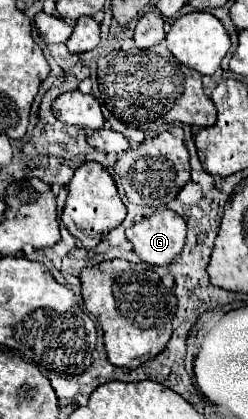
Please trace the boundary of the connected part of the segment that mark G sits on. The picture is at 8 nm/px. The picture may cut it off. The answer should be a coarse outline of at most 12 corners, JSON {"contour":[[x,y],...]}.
{"contour":[[158,209],[128,227],[144,263],[168,265],[184,247],[186,223]]}

